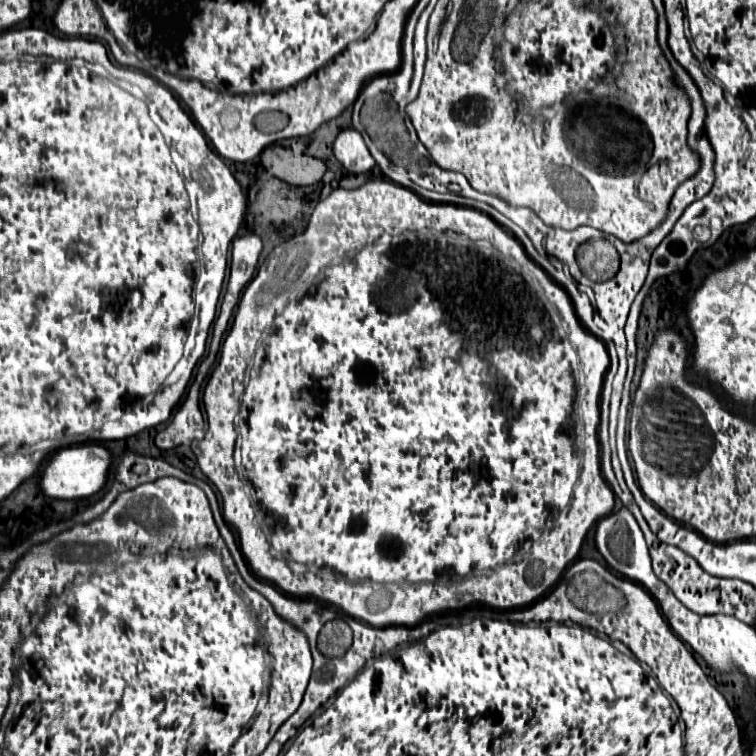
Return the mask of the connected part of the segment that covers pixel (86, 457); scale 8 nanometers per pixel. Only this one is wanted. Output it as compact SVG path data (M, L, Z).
M97 444L69 446L69 448L59 450L53 458L47 460L47 464L41 470L39 488L49 498L59 498L59 500L87 498L103 488L109 466L111 466L111 454L103 446L97 446Z

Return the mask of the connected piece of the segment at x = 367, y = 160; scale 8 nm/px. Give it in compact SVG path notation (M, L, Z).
M353 128L339 132L333 144L333 154L353 174L369 172L375 166L375 160L363 142L363 136Z

